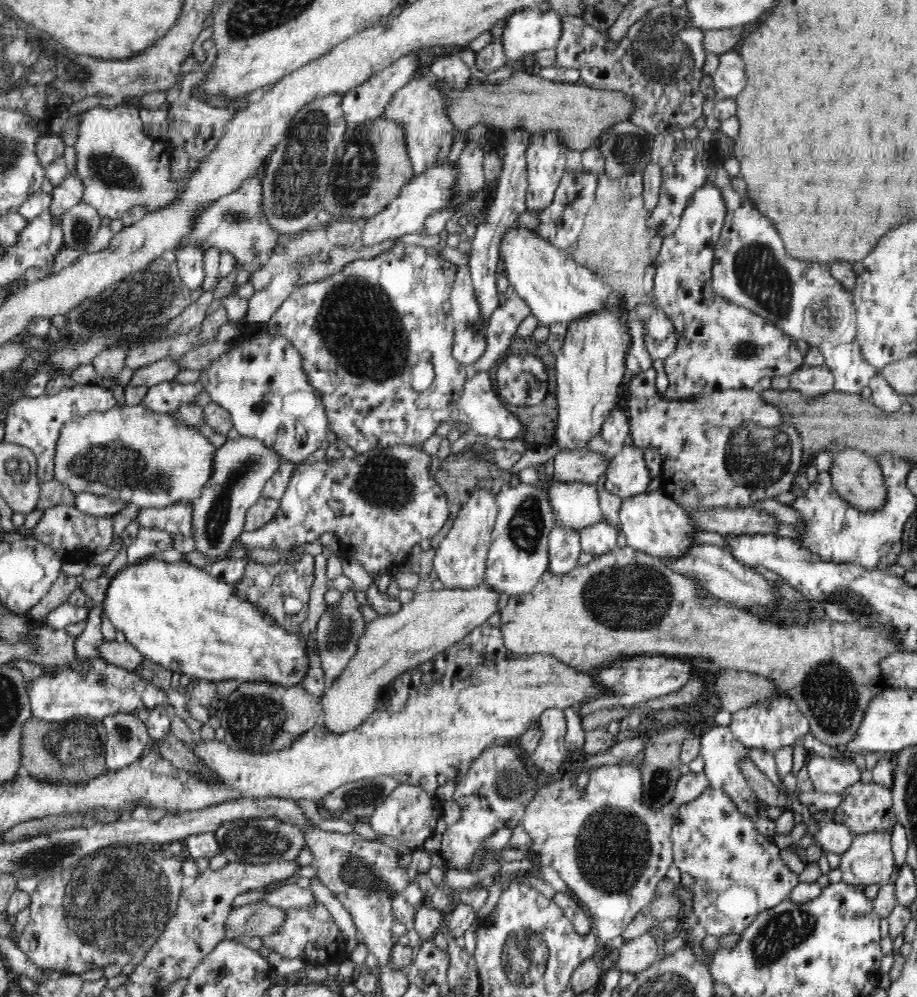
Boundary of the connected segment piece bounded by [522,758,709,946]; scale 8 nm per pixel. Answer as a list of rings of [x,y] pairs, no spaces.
[[[641,758],[630,762],[610,763],[592,770],[583,788],[572,784],[568,778],[554,778],[542,786],[528,804],[524,814],[524,828],[530,836],[529,849],[537,856],[536,865],[551,866],[565,882],[567,889],[578,898],[581,906],[594,922],[600,943],[607,946],[612,938],[622,935],[624,928],[632,922],[638,912],[646,910],[656,897],[658,882],[666,877],[673,863],[671,839],[672,820],[681,805],[698,798],[708,789],[704,773],[680,774],[674,796],[660,810],[652,810],[643,801]]]

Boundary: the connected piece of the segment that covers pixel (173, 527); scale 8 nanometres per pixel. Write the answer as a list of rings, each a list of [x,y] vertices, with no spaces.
[[[180,502],[166,508],[142,509],[137,521],[140,527],[163,530],[195,539],[192,533],[193,502]]]

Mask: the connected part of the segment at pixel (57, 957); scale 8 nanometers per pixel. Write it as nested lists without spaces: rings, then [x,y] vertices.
[[[117,843],[91,852],[62,872],[40,880],[31,897],[30,921],[19,936],[19,950],[37,970],[47,972],[50,978],[81,975],[110,964],[123,968],[134,957],[142,959],[164,934],[166,924],[178,910],[184,889],[182,863],[162,848],[150,848],[143,843]]]

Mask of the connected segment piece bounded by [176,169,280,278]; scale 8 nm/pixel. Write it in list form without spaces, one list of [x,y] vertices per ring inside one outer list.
[[[263,169],[256,170],[255,174],[252,174],[251,178],[244,180],[240,187],[235,192],[226,194],[226,196],[220,196],[216,198],[214,202],[210,202],[204,210],[200,210],[200,214],[193,221],[193,228],[176,244],[176,249],[183,247],[184,245],[196,245],[202,249],[202,254],[212,247],[216,247],[219,252],[228,252],[235,258],[235,268],[237,271],[246,271],[250,276],[259,269],[266,268],[272,258],[272,254],[276,249],[278,237],[280,236],[277,230],[272,228],[272,225],[268,223],[266,215],[264,215],[263,208],[261,208],[261,202],[263,201]]]

